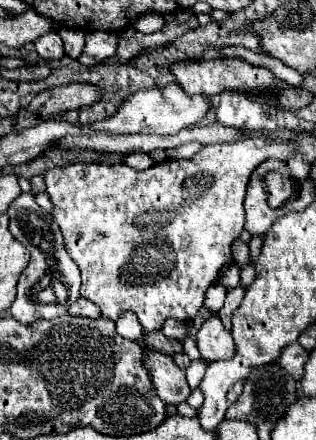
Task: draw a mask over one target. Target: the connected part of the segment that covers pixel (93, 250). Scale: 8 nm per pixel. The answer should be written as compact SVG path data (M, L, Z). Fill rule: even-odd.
M256 136L256 138L240 138L240 140L230 142L230 144L210 144L210 146L204 146L198 154L194 154L188 160L184 160L184 158L182 160L164 160L164 162L158 162L152 168L142 170L142 172L132 170L126 164L104 166L104 164L96 164L96 162L92 162L92 164L82 164L80 162L80 164L56 166L56 168L48 170L44 174L44 180L46 180L46 192L54 202L52 218L58 222L58 226L64 234L68 254L80 266L80 272L82 272L80 294L84 298L92 300L94 304L98 304L102 308L102 316L108 318L108 320L116 320L122 310L132 310L138 316L138 320L140 320L140 324L144 326L146 332L160 330L160 326L168 318L174 318L174 320L180 320L180 322L186 322L186 320L194 318L198 314L198 310L202 308L202 304L204 304L204 294L206 294L208 286L218 280L222 266L228 264L230 258L232 258L232 252L230 252L232 242L236 238L240 238L240 232L244 230L244 194L246 194L250 174L254 172L254 168L258 164L262 164L268 158L280 158L280 160L292 158L298 150L298 146L300 146L298 142L268 142L268 138Z

